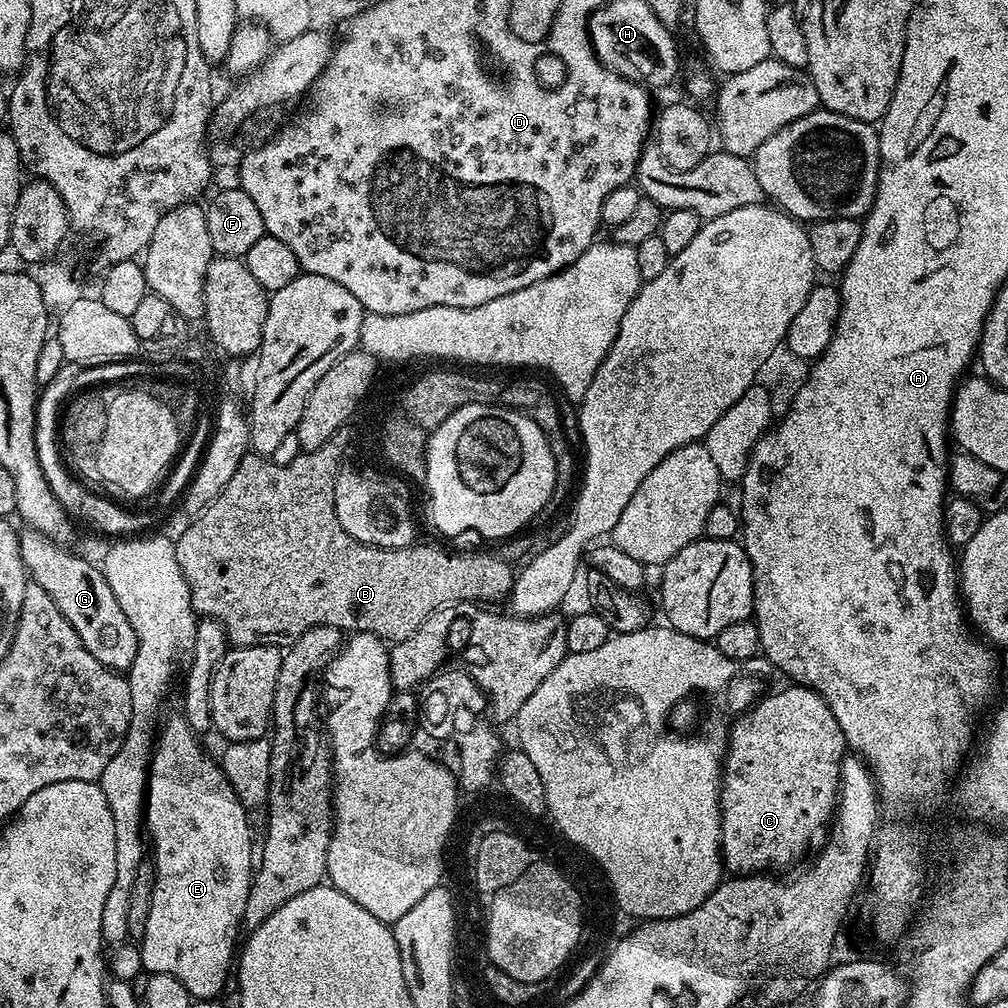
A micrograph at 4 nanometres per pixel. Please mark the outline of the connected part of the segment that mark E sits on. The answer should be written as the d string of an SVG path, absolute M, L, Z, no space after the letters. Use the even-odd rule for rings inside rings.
M176 714L168 721L161 723L158 728L158 735L154 740L154 751L152 760L148 764L148 791L144 798L144 814L146 817L146 832L150 837L150 852L154 857L156 865L156 881L154 890L150 898L150 918L146 918L146 934L143 940L139 941L140 957L144 963L143 971L148 974L161 972L167 976L178 978L182 986L197 1001L212 1000L224 988L224 983L228 980L228 971L233 971L234 957L238 952L238 941L242 936L242 921L246 910L246 898L250 894L252 885L252 873L254 871L254 848L252 852L252 828L248 825L249 809L234 794L234 786L226 778L224 769L220 767L215 759L204 753L204 748L200 745L201 737L193 732L192 727L184 719L183 715Z

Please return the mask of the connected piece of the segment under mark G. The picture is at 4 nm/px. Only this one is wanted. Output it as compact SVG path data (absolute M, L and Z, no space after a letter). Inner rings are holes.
M25 527L19 533L19 546L27 575L50 594L86 650L112 671L126 672L131 668L137 653L134 628L127 621L103 571L33 528Z

